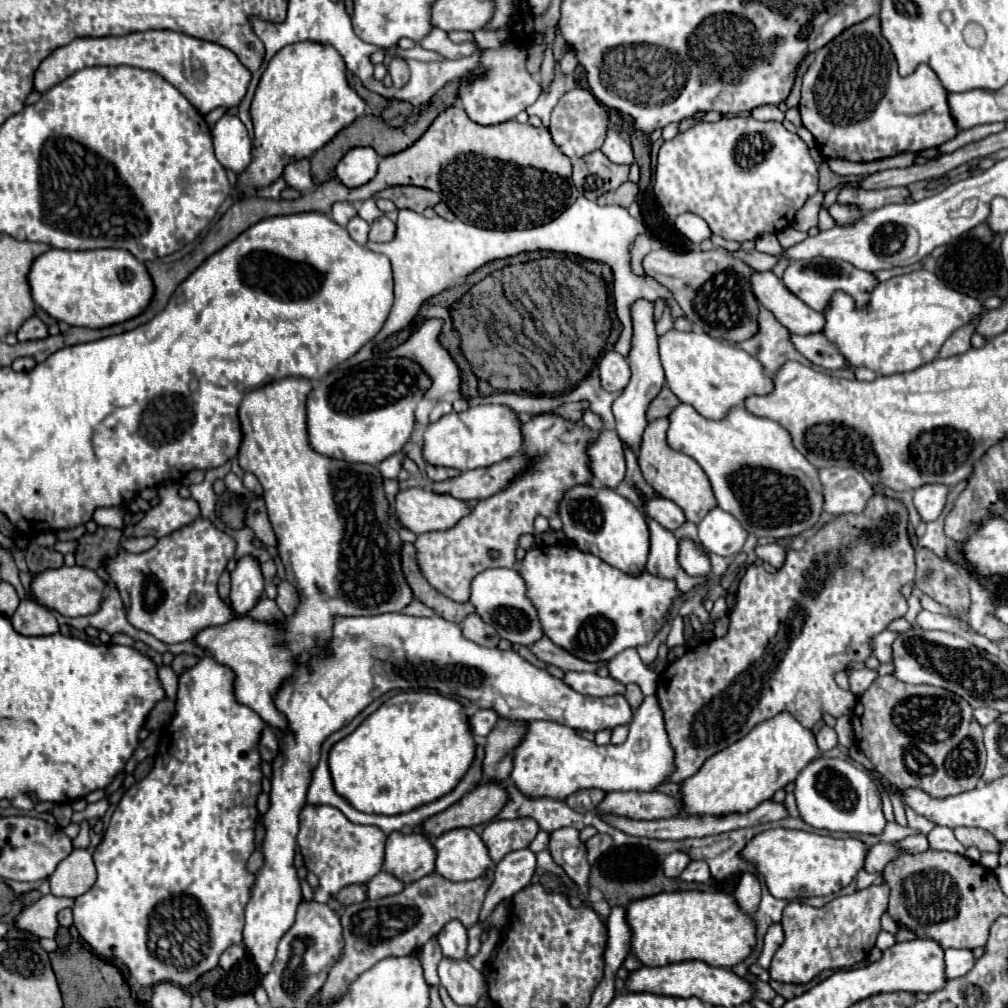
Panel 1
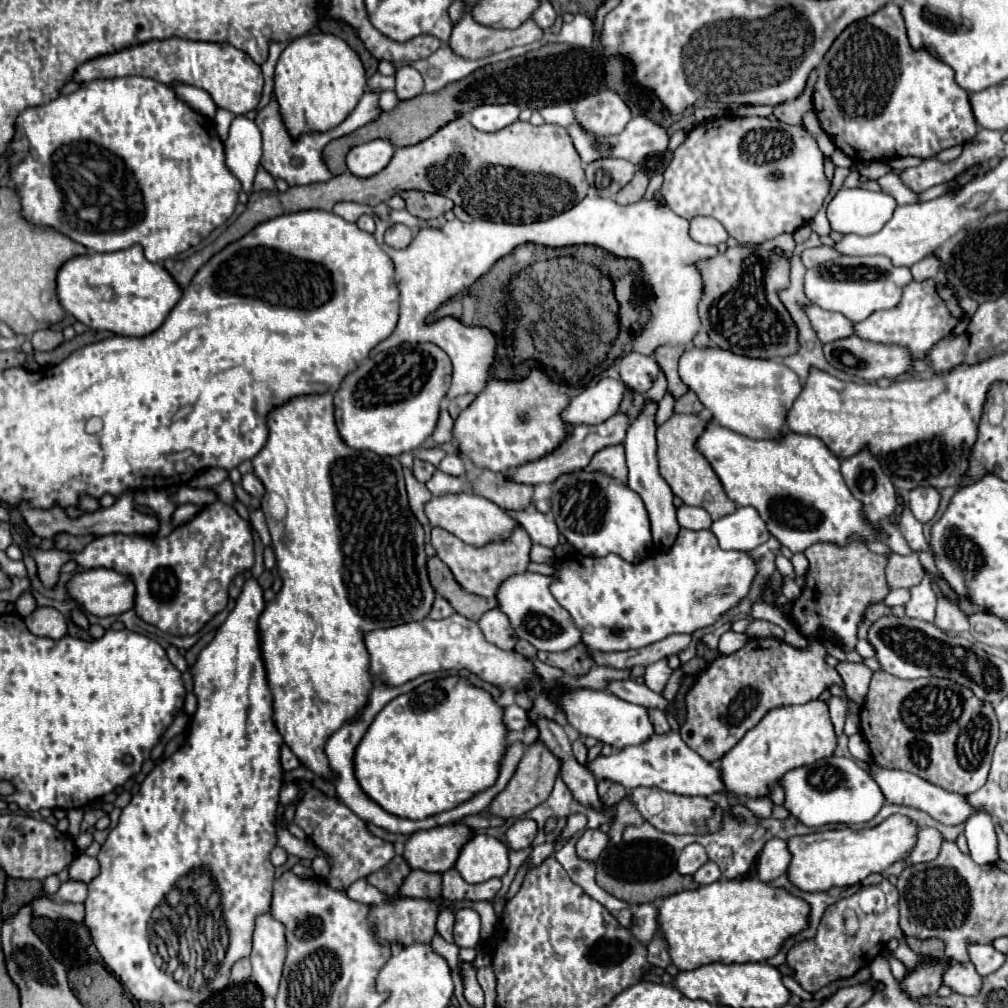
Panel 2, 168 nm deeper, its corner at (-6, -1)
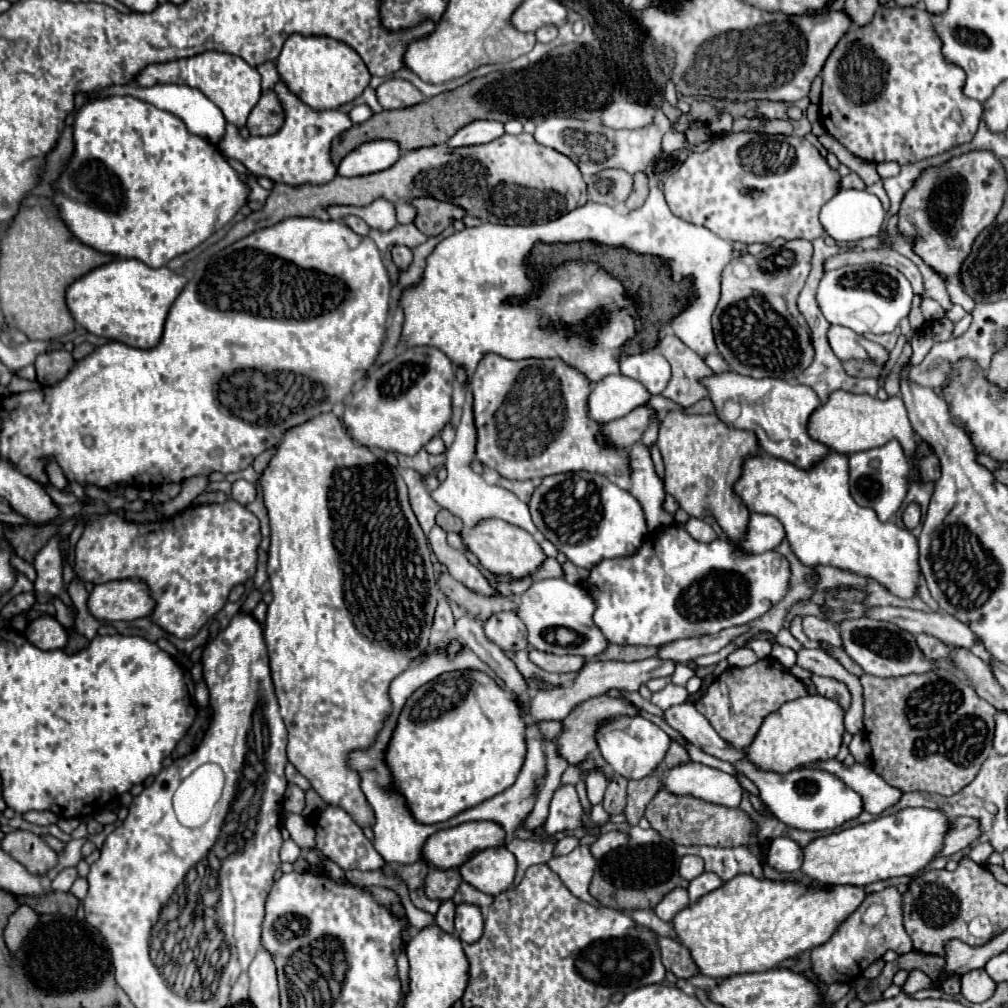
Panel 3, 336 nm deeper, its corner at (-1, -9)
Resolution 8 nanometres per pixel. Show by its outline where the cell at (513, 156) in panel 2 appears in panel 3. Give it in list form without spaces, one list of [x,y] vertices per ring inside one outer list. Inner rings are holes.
[[[504,134],[488,144],[466,146],[458,150],[452,150],[448,146],[410,150],[404,152],[400,160],[388,170],[366,176],[344,178],[336,174],[334,180],[326,184],[276,184],[266,206],[260,212],[252,212],[242,222],[238,222],[216,246],[208,248],[202,256],[214,254],[218,248],[224,248],[256,232],[260,226],[268,228],[286,218],[312,216],[318,220],[326,220],[326,206],[332,204],[368,206],[378,198],[396,202],[420,196],[432,196],[436,200],[452,202],[456,206],[462,206],[472,216],[496,224],[542,224],[556,220],[588,202],[582,172],[568,156],[552,148],[538,146],[532,134]]]

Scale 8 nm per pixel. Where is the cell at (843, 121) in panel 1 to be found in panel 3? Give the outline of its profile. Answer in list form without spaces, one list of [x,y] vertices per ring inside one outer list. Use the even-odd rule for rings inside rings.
[[[880,8],[872,22],[866,24],[866,26],[860,26],[860,28],[850,28],[842,38],[840,42],[836,44],[836,48],[832,50],[832,54],[828,56],[826,64],[824,64],[824,70],[822,70],[822,78],[824,78],[824,86],[822,86],[822,102],[820,102],[820,120],[826,128],[826,132],[830,136],[834,136],[840,144],[844,144],[850,152],[854,152],[856,156],[868,160],[868,162],[898,162],[898,164],[908,164],[908,162],[918,162],[918,160],[924,160],[924,158],[930,158],[930,156],[936,156],[936,154],[942,154],[958,144],[964,144],[964,142],[970,142],[972,136],[976,134],[976,128],[980,124],[980,118],[982,118],[982,104],[978,100],[972,100],[968,98],[962,88],[964,88],[964,80],[966,80],[966,74],[960,66],[948,62],[942,54],[942,40],[938,36],[938,32],[934,30],[934,24],[932,24],[932,14],[928,10],[920,10],[920,8]]]

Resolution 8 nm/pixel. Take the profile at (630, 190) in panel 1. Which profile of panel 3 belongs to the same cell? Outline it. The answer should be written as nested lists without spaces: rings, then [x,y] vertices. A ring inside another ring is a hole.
[[[644,172],[634,174],[634,190],[628,196],[628,200],[626,200],[626,206],[630,210],[636,210],[638,206],[642,206],[644,200],[646,200],[646,196],[648,196],[648,190],[650,190],[648,188],[648,176]]]

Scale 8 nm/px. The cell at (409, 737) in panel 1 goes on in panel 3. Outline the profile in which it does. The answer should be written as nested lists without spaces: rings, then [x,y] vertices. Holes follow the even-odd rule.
[[[458,670],[420,686],[406,702],[398,728],[386,750],[394,774],[394,788],[404,794],[412,816],[422,824],[436,824],[468,810],[510,788],[526,758],[526,720],[518,696],[496,684],[480,670]]]

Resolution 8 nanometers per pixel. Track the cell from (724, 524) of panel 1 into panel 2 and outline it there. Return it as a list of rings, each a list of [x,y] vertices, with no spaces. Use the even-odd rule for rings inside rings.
[[[751,506],[737,508],[733,514],[715,520],[711,524],[711,532],[715,534],[723,550],[737,552],[749,552],[769,540],[763,520],[759,518],[759,514],[755,514],[755,508]]]

